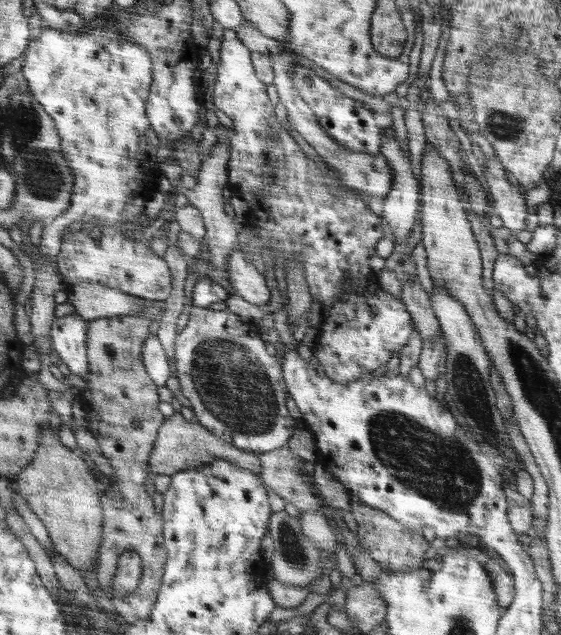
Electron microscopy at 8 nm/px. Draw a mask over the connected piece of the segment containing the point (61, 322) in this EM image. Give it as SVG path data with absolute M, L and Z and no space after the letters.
M73 313L55 318L51 326L51 344L62 362L67 364L71 374L88 376L87 327L83 317Z

